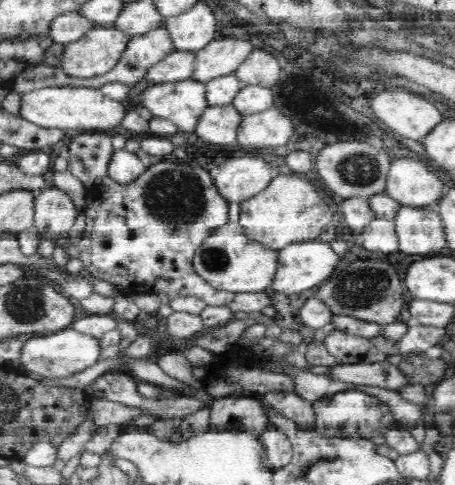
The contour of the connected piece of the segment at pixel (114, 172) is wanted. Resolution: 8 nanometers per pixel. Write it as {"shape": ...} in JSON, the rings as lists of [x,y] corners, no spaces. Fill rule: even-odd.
{"shape":[[[126,149],[117,150],[108,167],[108,175],[121,185],[127,185],[138,180],[152,165],[161,163],[162,159],[147,157],[147,163],[137,154],[128,152]]]}

